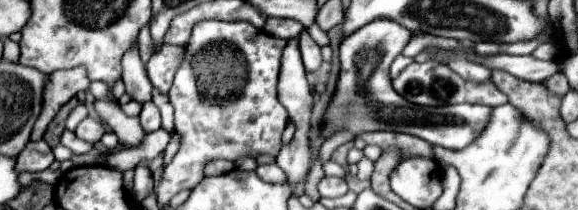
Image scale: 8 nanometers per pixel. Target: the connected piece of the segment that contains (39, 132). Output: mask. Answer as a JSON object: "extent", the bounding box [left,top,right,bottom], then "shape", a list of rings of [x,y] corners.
{"extent":[31,67,91,141],"shape":[[[85,67],[55,71],[55,73],[49,75],[49,79],[51,81],[49,81],[45,97],[43,97],[41,123],[35,123],[33,133],[31,133],[31,141],[43,139],[43,133],[45,133],[47,125],[53,121],[53,117],[57,115],[61,105],[65,105],[73,95],[77,95],[79,91],[85,91],[91,85],[89,75],[85,73]]]}

